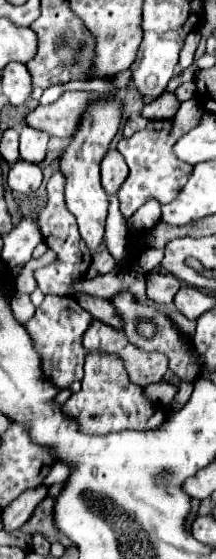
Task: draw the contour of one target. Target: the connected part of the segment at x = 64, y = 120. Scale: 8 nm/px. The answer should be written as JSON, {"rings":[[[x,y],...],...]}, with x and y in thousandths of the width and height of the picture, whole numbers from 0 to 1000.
{"rings":[[[301,163],[255,184],[134,199],[116,224],[255,245],[329,245],[412,177],[403,163]]]}

